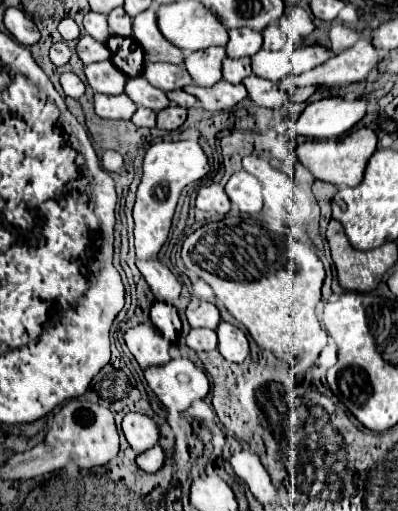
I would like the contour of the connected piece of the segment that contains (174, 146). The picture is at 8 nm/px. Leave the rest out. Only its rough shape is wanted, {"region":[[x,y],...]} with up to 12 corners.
{"region":[[198,141],[146,151],[134,203],[138,259],[158,255],[180,191],[206,177]]}

